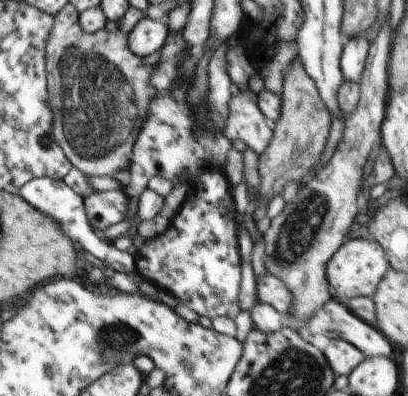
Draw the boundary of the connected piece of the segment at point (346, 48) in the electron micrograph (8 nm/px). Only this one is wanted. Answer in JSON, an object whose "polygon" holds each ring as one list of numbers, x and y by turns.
{"polygon":[[365,36,349,37,342,46,340,57,340,70,344,80,359,83,365,69,368,54,368,41]]}

